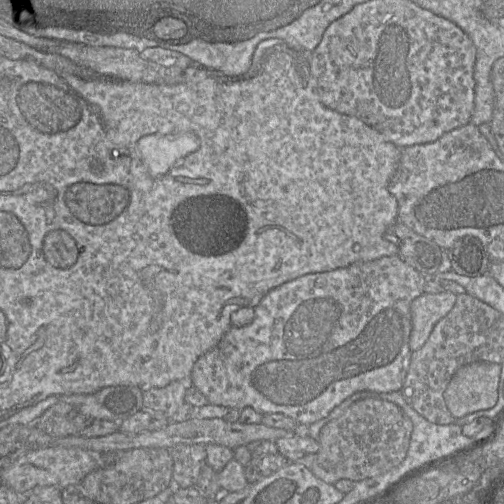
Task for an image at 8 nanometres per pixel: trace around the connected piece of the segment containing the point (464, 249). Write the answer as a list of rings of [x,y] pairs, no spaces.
[[[474,236],[459,239],[449,250],[452,270],[468,277],[481,276],[489,272],[491,259],[481,241]]]

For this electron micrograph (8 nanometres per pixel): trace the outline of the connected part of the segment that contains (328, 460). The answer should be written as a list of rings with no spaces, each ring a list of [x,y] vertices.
[[[375,398],[359,400],[321,429],[320,447],[311,471],[329,484],[344,478],[359,481],[383,474],[405,458],[412,430],[411,419],[396,404]]]

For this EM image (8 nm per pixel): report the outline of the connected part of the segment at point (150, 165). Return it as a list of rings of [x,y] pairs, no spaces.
[[[195,133],[147,135],[137,143],[138,151],[149,174],[156,178],[168,173],[186,155],[198,149]]]

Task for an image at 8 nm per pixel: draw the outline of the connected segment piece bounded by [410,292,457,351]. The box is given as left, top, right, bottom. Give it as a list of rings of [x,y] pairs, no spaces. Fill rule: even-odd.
[[[451,292],[422,294],[411,303],[412,331],[410,348],[420,349],[428,340],[435,325],[454,307],[457,295]]]

